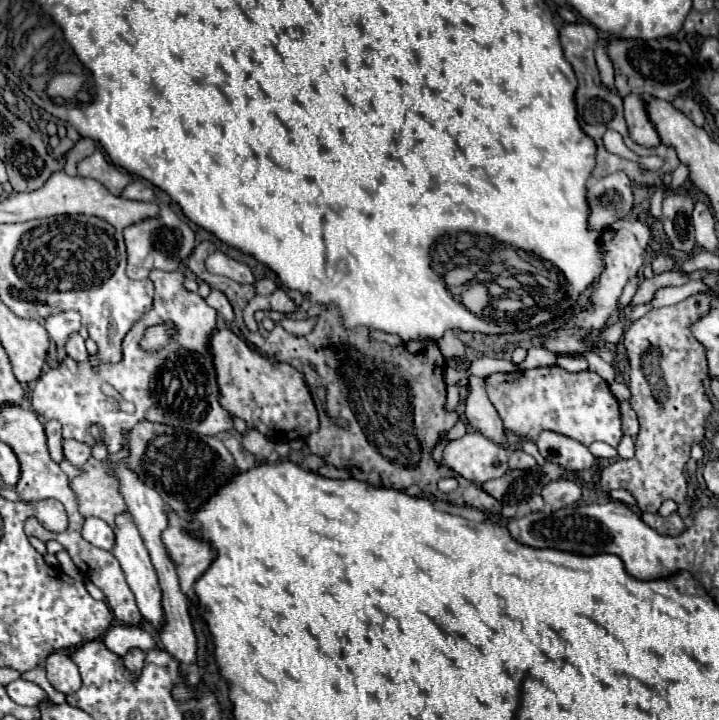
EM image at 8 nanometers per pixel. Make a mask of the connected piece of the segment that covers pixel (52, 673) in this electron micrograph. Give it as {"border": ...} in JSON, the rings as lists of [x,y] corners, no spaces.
{"border":[[[50,652],[48,654],[46,676],[58,692],[72,694],[80,688],[80,672],[66,652]]]}

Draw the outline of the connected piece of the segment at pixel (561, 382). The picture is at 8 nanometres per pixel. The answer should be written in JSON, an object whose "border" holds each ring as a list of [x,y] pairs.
{"border":[[[542,366],[512,374],[492,374],[486,378],[486,392],[506,432],[534,440],[542,430],[554,430],[584,446],[600,440],[616,446],[622,438],[620,406],[608,382],[596,372],[570,374],[560,366]]]}

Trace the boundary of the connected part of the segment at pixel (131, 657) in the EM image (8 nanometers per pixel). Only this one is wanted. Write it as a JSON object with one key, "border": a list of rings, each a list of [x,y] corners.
{"border":[[[130,650],[122,660],[124,660],[126,670],[128,670],[130,674],[138,676],[138,674],[142,672],[142,668],[144,668],[144,658],[146,658],[146,654],[144,654],[142,650]]]}

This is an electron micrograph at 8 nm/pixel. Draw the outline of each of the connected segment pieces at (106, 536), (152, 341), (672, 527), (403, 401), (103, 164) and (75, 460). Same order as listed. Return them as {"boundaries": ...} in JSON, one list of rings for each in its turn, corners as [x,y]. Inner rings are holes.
{"boundaries":[[[[86,518],[84,526],[82,526],[82,538],[88,540],[96,548],[112,550],[112,546],[114,546],[114,532],[112,532],[112,528],[100,518]]],[[[164,320],[164,322],[154,324],[154,326],[150,326],[150,328],[146,330],[146,334],[142,336],[140,346],[142,346],[142,350],[146,350],[146,352],[162,350],[162,348],[170,342],[170,338],[172,338],[174,334],[176,334],[174,324],[172,324],[170,320]]],[[[644,512],[642,513],[643,521],[659,534],[666,536],[678,536],[686,529],[686,525],[677,512],[669,517],[662,518],[659,514]]],[[[200,242],[188,258],[188,268],[200,280],[226,294],[234,308],[236,326],[242,330],[244,340],[266,354],[274,354],[276,360],[288,362],[296,370],[304,372],[306,382],[314,388],[314,394],[318,386],[326,390],[326,410],[316,396],[320,428],[308,436],[308,448],[314,454],[322,456],[328,464],[348,468],[352,478],[366,480],[374,486],[406,488],[418,484],[424,494],[436,500],[448,500],[458,506],[472,506],[484,512],[500,514],[500,502],[494,496],[490,496],[480,484],[466,480],[446,464],[436,464],[432,460],[432,448],[438,436],[444,430],[450,430],[458,420],[456,410],[446,410],[444,356],[434,340],[410,340],[400,346],[390,346],[386,342],[372,340],[370,330],[366,326],[356,326],[352,330],[346,328],[336,306],[330,308],[324,328],[316,326],[306,336],[288,334],[280,324],[280,320],[288,316],[270,310],[258,310],[258,330],[250,332],[242,320],[242,310],[256,296],[254,284],[242,286],[230,278],[210,274],[204,266],[204,260],[214,250],[216,248],[212,242]],[[264,316],[276,322],[276,328],[272,332],[262,328]],[[338,418],[346,420],[348,428],[334,424]],[[442,476],[454,476],[458,480],[458,488],[450,496],[438,490],[436,482]]],[[[96,150],[92,156],[78,162],[78,176],[94,178],[94,180],[102,182],[116,196],[120,196],[122,190],[134,180],[132,174],[128,174],[128,172],[116,168],[114,164],[110,164],[102,150]]],[[[64,440],[62,448],[64,448],[64,458],[74,466],[80,466],[80,464],[84,464],[84,460],[90,458],[90,446],[84,442]]]]}

